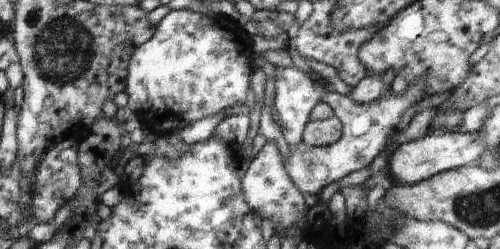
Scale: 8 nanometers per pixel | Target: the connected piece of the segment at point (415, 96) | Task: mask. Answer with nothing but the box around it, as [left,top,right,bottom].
[281,78,425,197]

